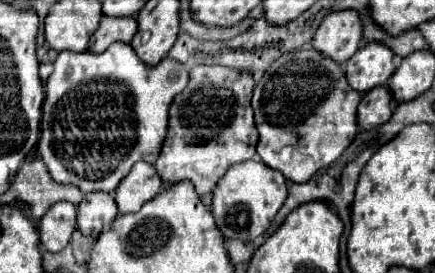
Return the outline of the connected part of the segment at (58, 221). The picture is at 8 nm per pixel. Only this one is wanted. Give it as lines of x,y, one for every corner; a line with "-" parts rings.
67,201
55,203
39,221
41,245
47,251
61,251
67,247
77,229
77,207

